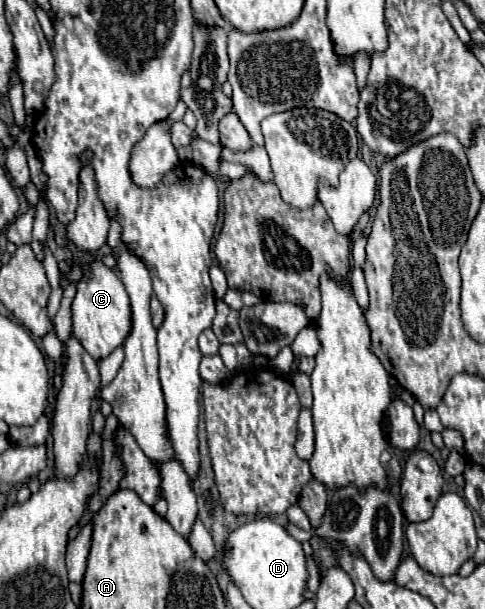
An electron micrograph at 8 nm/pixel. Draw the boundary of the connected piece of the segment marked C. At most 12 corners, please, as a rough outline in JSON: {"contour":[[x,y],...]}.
{"contour":[[89,262],[71,302],[73,336],[95,360],[131,330],[113,268]]}

